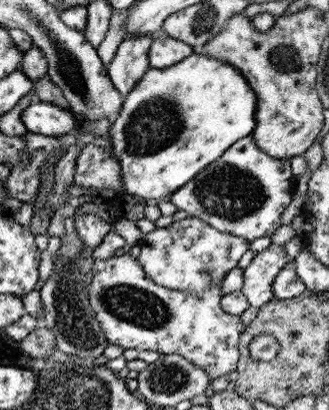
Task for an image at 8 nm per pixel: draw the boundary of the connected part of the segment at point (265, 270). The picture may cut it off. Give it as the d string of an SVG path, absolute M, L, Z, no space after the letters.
M271 243L257 252L243 270L242 289L246 301L255 308L274 298L271 292L272 278L288 266L284 248Z

